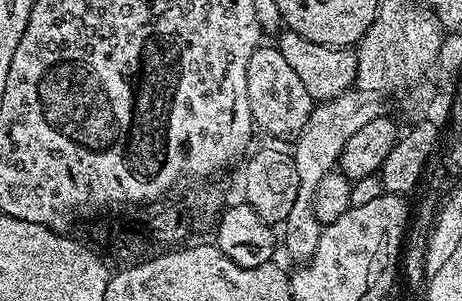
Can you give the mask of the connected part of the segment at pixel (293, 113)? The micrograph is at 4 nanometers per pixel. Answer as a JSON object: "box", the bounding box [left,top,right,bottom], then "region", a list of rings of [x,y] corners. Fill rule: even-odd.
{"box":[246,43,314,139],"region":[[[261,43],[254,55],[250,55],[250,64],[246,67],[246,95],[250,95],[252,124],[259,132],[261,129],[272,137],[295,139],[308,126],[314,108],[310,91],[306,91],[302,79],[298,79],[275,44]]]}

